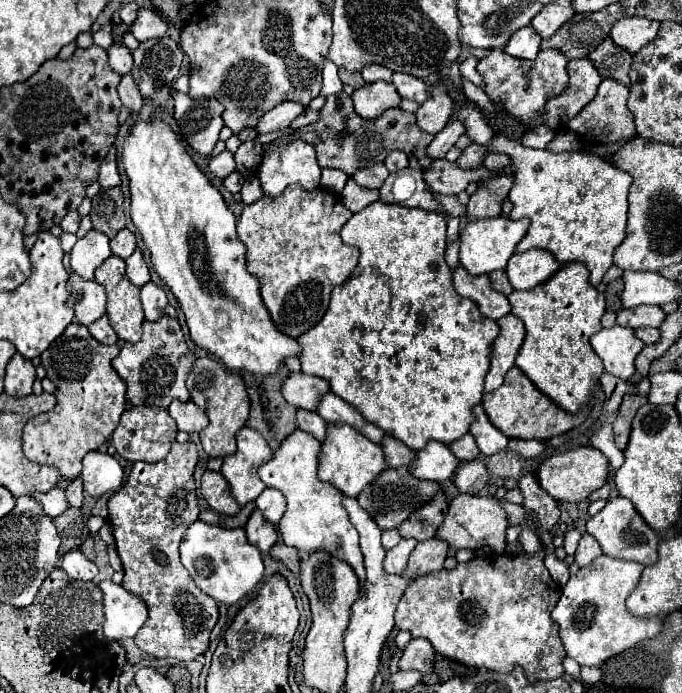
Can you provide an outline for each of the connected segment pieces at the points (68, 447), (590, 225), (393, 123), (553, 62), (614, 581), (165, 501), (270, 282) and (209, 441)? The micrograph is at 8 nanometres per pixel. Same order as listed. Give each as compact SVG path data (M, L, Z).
M72 322L62 336L40 356L42 358L42 366L46 370L46 376L54 382L56 386L56 410L48 412L46 416L34 416L32 418L32 428L24 428L24 436L22 436L22 448L24 454L30 462L34 464L48 464L54 466L62 478L76 478L80 476L82 470L82 458L92 452L98 450L98 446L102 446L106 442L106 438L114 432L114 428L118 426L118 420L124 412L126 406L126 384L122 382L122 378L118 378L116 370L112 368L112 360L114 356L120 354L118 346L104 346L100 342L96 342L88 328L82 324Z
M496 134L490 142L490 152L504 152L512 158L514 170L514 184L510 190L510 202L514 204L514 210L510 218L518 220L520 216L526 216L532 224L528 234L522 238L522 242L516 246L516 252L522 254L530 248L542 248L554 254L558 262L582 262L590 270L590 284L598 286L602 282L602 276L612 266L612 254L616 246L624 240L624 228L626 228L626 214L628 214L628 188L632 184L630 174L618 170L616 166L608 164L604 158L596 154L584 154L584 152L552 152L548 148L536 150L536 148L518 148L514 152L514 140L508 140L502 134Z
M338 92L338 94L332 94L332 96L326 98L326 104L322 106L316 122L312 122L312 124L308 124L308 126L304 126L304 128L300 128L292 134L286 134L286 136L270 142L270 144L264 144L264 152L276 150L276 148L286 146L294 140L304 140L304 142L308 142L316 148L320 168L336 168L336 170L342 170L344 174L352 176L358 170L370 168L378 162L384 162L388 152L392 152L396 148L404 150L406 154L414 152L420 166L428 168L432 164L432 160L426 158L426 146L430 144L432 138L434 136L422 132L416 126L416 118L414 118L412 112L394 108L394 110L386 110L376 120L364 120L354 112L352 98L344 92Z
M490 50L490 54L478 62L478 72L484 80L486 96L492 102L502 104L502 112L510 114L514 120L518 120L524 126L524 130L532 132L540 126L534 124L532 118L540 118L544 114L546 102L560 96L568 84L566 64L568 64L566 56L558 54L556 50L540 50L534 62L512 58L502 50Z
M602 554L562 586L560 600L552 610L552 620L560 626L566 654L580 666L600 666L604 660L660 634L664 618L638 618L630 614L624 604L636 588L642 570L644 566L638 562L616 560Z
M174 442L170 454L158 464L134 462L132 472L122 484L122 488L110 496L108 518L106 518L116 540L116 550L124 564L122 584L126 590L138 594L148 606L148 622L134 636L136 646L154 658L176 658L180 662L194 660L198 654L204 654L208 650L210 632L218 622L218 604L210 596L202 594L202 590L198 590L188 570L182 566L178 554L178 544L184 536L184 530L192 522L196 522L200 514L200 506L196 500L196 486L192 478L196 462L198 462L198 452L192 442L186 444Z
M290 184L278 198L262 196L252 206L244 206L236 226L240 240L246 244L246 268L260 280L260 294L274 324L292 338L304 334L322 320L330 302L330 292L352 274L358 262L360 252L340 238L340 230L350 216L352 212L344 206L340 196L324 188L302 190L298 184Z
M198 358L194 362L192 372L188 374L186 386L192 394L192 400L206 412L210 424L200 432L200 442L208 458L226 458L236 450L236 434L246 424L250 400L244 388L244 382L238 374L228 372L218 360Z

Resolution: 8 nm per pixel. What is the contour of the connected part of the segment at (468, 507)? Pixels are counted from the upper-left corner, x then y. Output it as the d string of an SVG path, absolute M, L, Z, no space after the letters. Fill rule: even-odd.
M458 494L450 502L448 516L444 518L436 536L446 540L454 550L462 550L462 548L476 550L482 546L490 546L494 554L502 554L506 548L506 528L508 528L508 514L498 506L498 502L492 496Z

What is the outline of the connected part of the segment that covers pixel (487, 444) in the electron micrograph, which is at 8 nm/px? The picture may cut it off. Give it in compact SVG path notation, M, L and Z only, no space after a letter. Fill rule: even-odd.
M478 404L472 414L476 416L476 420L470 426L470 434L476 438L476 444L478 444L480 452L486 454L486 456L492 456L500 450L506 450L508 448L508 438L498 428L494 428L490 424L484 408Z

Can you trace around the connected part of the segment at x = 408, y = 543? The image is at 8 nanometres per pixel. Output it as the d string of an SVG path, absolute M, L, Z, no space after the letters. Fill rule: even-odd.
M412 538L410 540L402 540L398 546L394 546L392 550L386 552L386 560L384 560L384 570L390 572L390 574L402 574L406 570L406 564L408 564L408 556L410 552L414 550L418 542L414 542Z

